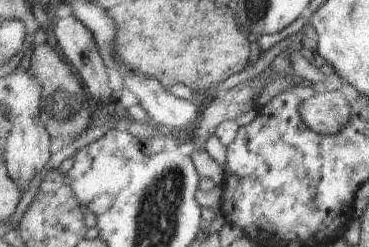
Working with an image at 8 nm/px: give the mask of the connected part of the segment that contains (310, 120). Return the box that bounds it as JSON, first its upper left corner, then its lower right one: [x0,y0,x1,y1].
[301,91,351,135]

